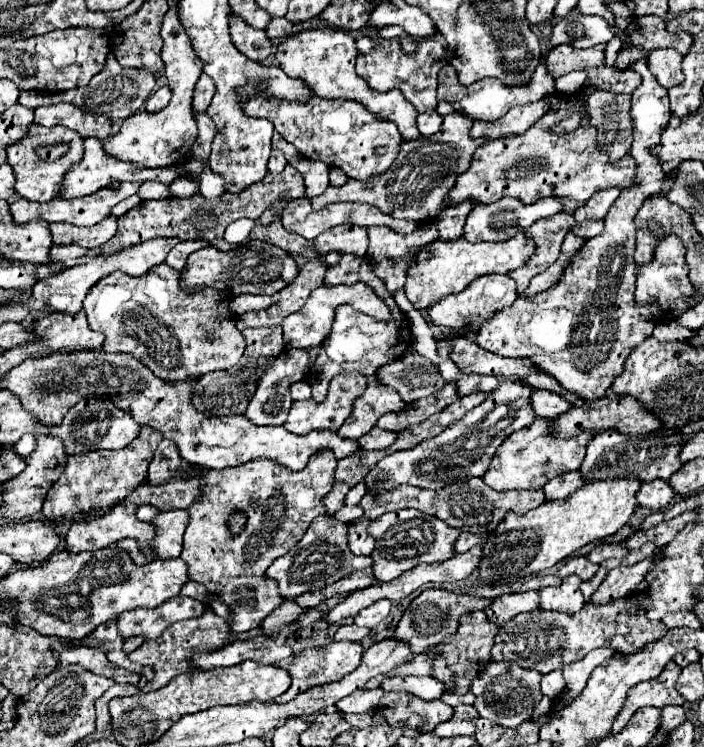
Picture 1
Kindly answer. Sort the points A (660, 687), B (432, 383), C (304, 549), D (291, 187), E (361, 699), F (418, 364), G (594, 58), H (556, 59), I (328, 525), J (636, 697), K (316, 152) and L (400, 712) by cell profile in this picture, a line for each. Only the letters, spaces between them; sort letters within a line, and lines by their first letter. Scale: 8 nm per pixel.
A J
B F
C I
D
E
G H
K
L

